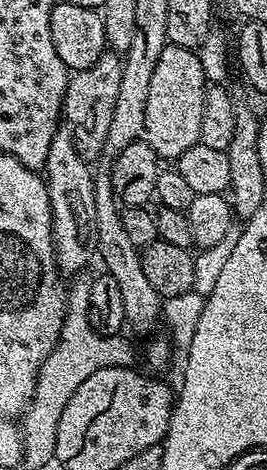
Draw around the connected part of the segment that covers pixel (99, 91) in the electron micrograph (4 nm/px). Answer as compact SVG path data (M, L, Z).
M105 50L93 66L74 73L67 81L63 95L63 111L66 127L73 134L77 154L88 162L98 161L103 155L105 134L109 134L109 122L113 118L113 106L117 102L117 89L121 87L123 61L116 53Z

